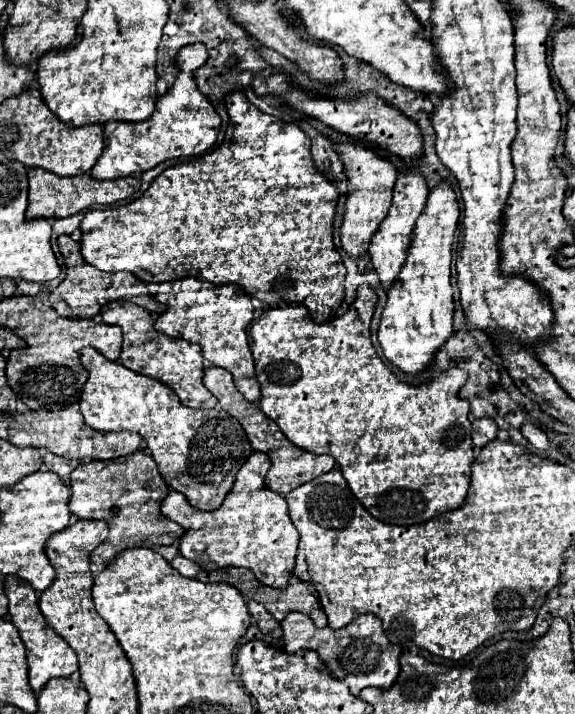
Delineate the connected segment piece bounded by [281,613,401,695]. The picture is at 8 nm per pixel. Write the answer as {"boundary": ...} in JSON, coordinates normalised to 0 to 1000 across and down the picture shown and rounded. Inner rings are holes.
{"boundary":[[[503,859],[489,870],[492,881],[492,898],[496,898],[496,915],[513,915],[520,909],[544,909],[558,920],[558,926],[569,931],[572,943],[603,957],[614,973],[624,973],[635,962],[659,962],[677,965],[694,945],[694,915],[697,909],[666,887],[666,878],[659,867],[645,859],[624,861],[597,881],[576,881],[576,878],[548,878],[548,873],[530,859]]]}

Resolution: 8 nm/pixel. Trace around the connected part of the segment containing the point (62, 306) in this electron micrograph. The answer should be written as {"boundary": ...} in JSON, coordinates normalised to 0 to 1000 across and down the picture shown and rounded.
{"boundary":[[[136,356],[132,361],[132,368],[117,374],[117,382],[106,396],[106,405],[99,405],[99,409],[92,409],[85,415],[89,429],[103,443],[125,447],[158,447],[165,444],[165,441],[172,441],[176,430],[179,430],[183,424],[217,420],[210,419],[217,410],[235,408],[235,405],[224,405],[217,396],[224,396],[224,399],[245,396],[245,392],[235,388],[228,381],[179,382],[179,380],[172,380],[172,377],[151,371],[139,356]]]}

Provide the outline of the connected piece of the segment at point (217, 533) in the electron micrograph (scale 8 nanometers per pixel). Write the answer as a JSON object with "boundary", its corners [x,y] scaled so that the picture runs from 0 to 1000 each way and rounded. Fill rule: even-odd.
{"boundary":[[[440,634],[437,643],[430,643],[430,648],[416,657],[409,682],[398,688],[388,707],[367,718],[332,710],[311,688],[294,688],[280,704],[280,721],[322,735],[322,746],[311,755],[311,775],[346,789],[360,800],[426,794],[437,797],[443,808],[464,822],[499,822],[499,814],[510,805],[520,749],[503,727],[496,699],[461,679],[461,662],[468,654],[471,646],[464,643],[464,634]],[[283,710],[304,710],[304,718],[301,713],[283,716]]]}

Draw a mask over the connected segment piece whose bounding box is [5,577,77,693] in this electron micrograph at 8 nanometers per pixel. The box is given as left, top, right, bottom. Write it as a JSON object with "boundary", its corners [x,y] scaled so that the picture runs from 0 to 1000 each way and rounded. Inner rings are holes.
{"boundary":[[[9,808],[9,831],[16,836],[16,867],[19,873],[33,881],[33,889],[43,901],[47,909],[47,929],[50,929],[50,957],[57,962],[61,971],[68,971],[75,965],[75,959],[92,951],[92,948],[120,948],[123,943],[134,940],[134,917],[130,912],[113,901],[113,895],[106,889],[96,887],[96,881],[89,881],[68,850],[64,850],[64,831],[61,825],[30,808]]]}

